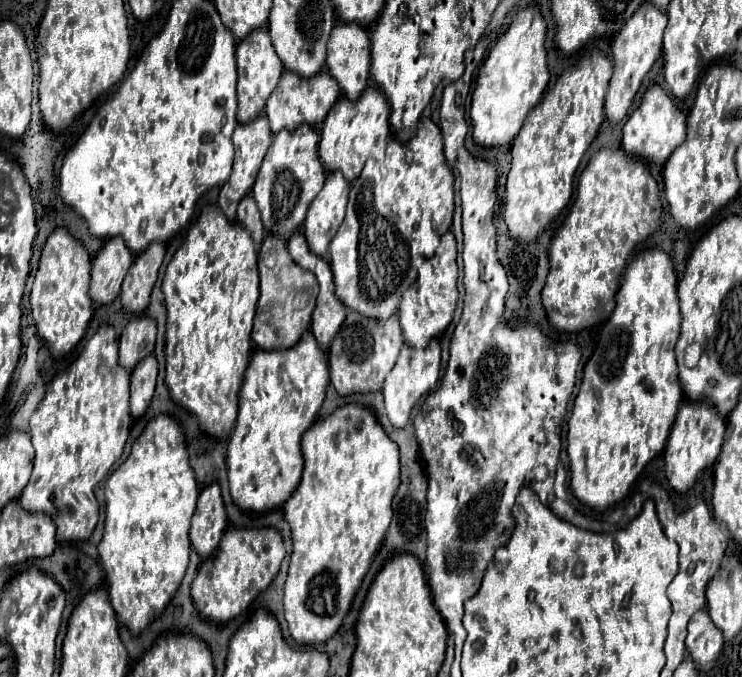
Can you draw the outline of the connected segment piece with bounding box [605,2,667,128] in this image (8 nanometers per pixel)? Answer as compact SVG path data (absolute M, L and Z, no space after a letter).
M645 2L633 14L633 18L629 18L625 22L625 28L621 28L621 32L615 36L613 46L611 46L615 70L613 70L613 78L609 82L609 90L607 90L607 96L605 96L605 120L611 128L617 126L627 116L627 112L633 104L633 98L641 88L641 82L643 82L645 74L655 64L655 60L657 60L657 56L663 48L665 26L667 26L667 14L661 12L659 8L655 8L653 4Z

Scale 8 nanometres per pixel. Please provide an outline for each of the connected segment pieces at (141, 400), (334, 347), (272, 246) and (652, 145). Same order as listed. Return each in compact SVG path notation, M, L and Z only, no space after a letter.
M149 354L147 360L143 360L133 372L131 372L131 418L137 420L145 414L151 396L155 392L157 382L157 360L153 354Z
M349 312L341 332L335 336L329 350L331 384L335 386L339 396L381 392L385 376L393 370L401 348L403 336L397 324L397 316L391 316L385 324L373 324L373 320L365 320L365 316L357 312Z
M267 236L263 246L259 248L259 278L261 298L257 304L253 344L257 350L291 348L311 326L311 314L317 302L319 282L313 272L303 270L291 260L287 252L287 242L281 236Z
M651 86L641 106L629 116L629 120L623 126L623 150L639 160L651 160L657 164L665 164L665 160L671 156L671 152L683 144L687 136L687 124L685 114L673 104L673 100L665 94L663 88Z

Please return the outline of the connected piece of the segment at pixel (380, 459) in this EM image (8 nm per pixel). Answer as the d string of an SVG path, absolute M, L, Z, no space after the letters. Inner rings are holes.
M347 404L337 408L331 416L327 416L323 422L317 420L305 434L303 434L303 458L305 458L305 468L303 468L303 478L301 484L297 486L297 490L291 494L291 498L285 502L283 506L283 516L287 520L287 524L291 526L291 564L289 564L289 572L287 572L287 580L285 580L285 618L289 624L289 634L297 644L321 644L327 642L329 638L335 636L335 632L341 628L347 612L351 610L353 598L373 562L373 556L377 554L377 550L381 548L387 528L391 524L391 500L399 488L399 450L397 444L389 440L389 436L385 434L385 430L381 428L381 424L377 422L377 416L373 414L373 410L359 406L359 404Z

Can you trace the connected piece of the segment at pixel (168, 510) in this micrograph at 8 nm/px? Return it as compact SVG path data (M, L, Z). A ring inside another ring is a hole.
M157 416L147 424L143 434L133 444L131 456L107 478L105 488L105 530L99 542L99 558L109 582L109 602L119 618L119 622L139 636L155 618L163 614L171 602L175 590L179 588L191 554L189 544L189 522L195 512L195 502L199 496L199 484L195 480L193 468L189 466L189 454L183 438L181 426L171 416Z

